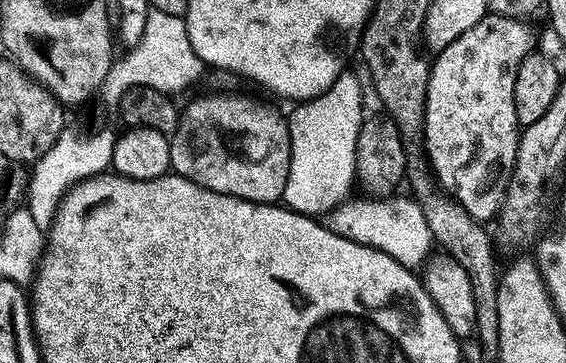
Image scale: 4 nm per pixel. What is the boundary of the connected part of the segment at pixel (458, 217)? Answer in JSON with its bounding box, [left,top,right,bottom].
[425,198,500,347]

